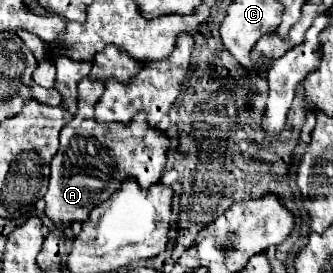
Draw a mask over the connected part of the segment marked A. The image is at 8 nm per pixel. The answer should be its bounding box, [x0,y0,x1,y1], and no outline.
[44,44,170,224]

